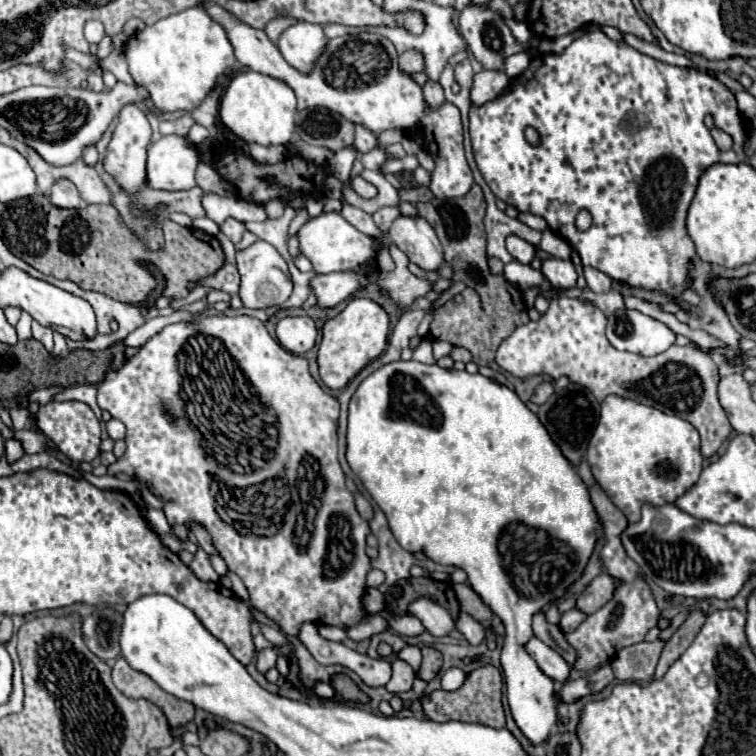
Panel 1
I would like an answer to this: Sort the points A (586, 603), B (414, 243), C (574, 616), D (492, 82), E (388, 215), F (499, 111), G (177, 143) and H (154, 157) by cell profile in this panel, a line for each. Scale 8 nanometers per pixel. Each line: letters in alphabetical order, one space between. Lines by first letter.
A
B
C
D
E
F
G H

